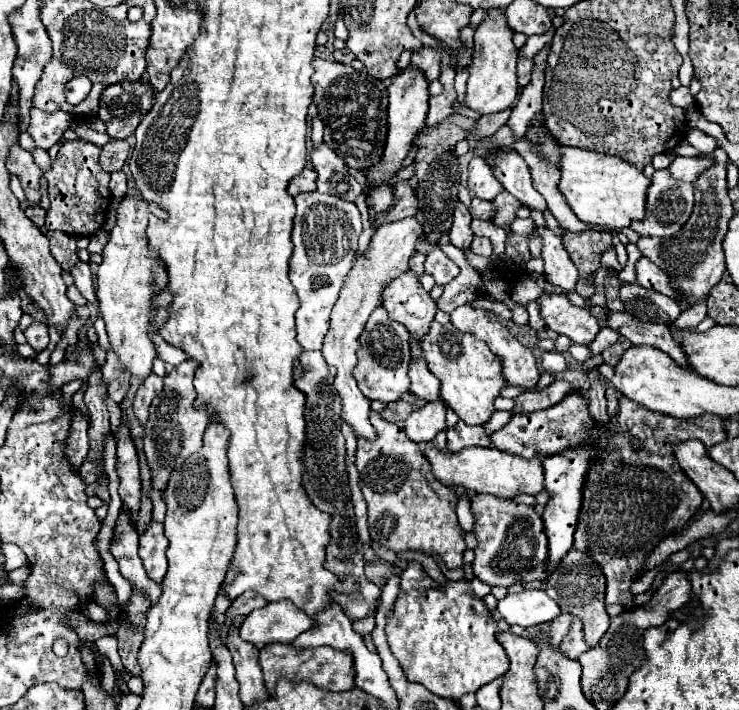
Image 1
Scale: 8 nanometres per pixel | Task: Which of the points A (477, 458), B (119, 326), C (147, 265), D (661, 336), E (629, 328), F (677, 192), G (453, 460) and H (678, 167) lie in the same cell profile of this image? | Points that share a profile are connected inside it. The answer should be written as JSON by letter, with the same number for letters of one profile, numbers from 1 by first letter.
{"A":1,"B":2,"C":2,"D":3,"E":3,"F":4,"G":1,"H":5}

